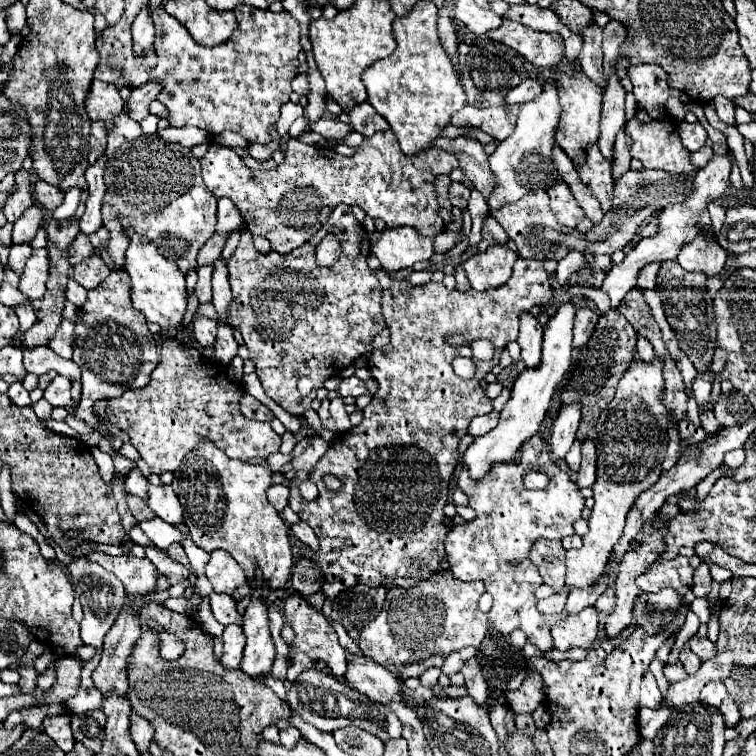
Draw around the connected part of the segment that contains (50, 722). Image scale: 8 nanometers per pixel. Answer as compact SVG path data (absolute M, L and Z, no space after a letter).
M59 714L59 716L47 716L43 722L43 730L49 734L49 738L65 752L73 748L73 734L71 734L71 716Z

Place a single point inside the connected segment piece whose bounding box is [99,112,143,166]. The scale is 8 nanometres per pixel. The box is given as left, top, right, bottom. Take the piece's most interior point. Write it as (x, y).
(125, 129)

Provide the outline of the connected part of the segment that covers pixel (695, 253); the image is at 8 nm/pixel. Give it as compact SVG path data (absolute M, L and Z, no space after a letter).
M697 236L691 244L685 244L677 256L677 262L689 272L701 272L707 278L717 276L725 266L727 254L713 240L705 236Z

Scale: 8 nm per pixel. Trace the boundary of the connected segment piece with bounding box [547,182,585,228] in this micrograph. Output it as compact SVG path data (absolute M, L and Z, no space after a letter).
M559 182L559 186L553 186L547 192L551 196L551 210L557 220L569 228L577 228L577 224L585 218L585 212L573 198L571 188L565 182Z

